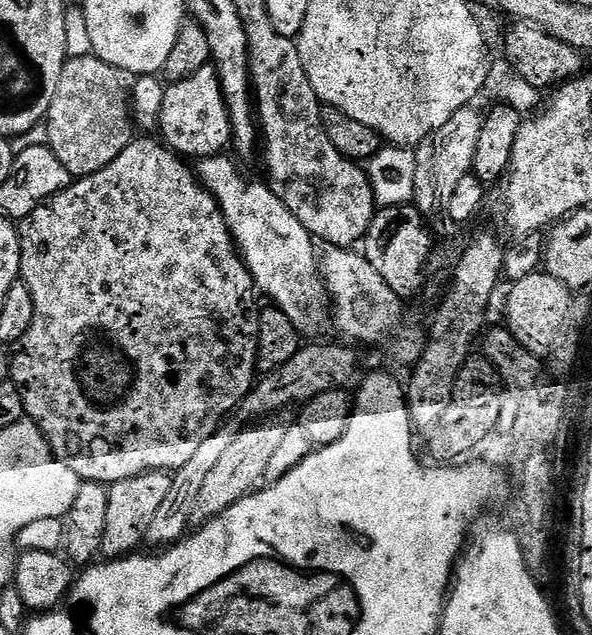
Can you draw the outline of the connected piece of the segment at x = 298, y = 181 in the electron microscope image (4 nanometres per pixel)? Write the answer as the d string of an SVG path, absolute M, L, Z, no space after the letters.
M267 23L251 26L250 44L254 109L258 114L258 129L263 144L264 141L268 144L266 177L272 190L284 199L286 207L302 221L313 238L321 242L329 241L327 244L332 247L359 246L378 212L376 191L372 188L367 168L350 157L343 157L330 135L326 135L322 102L310 83L306 67L302 65L299 44L291 37L278 35L278 31L274 31L274 27Z

